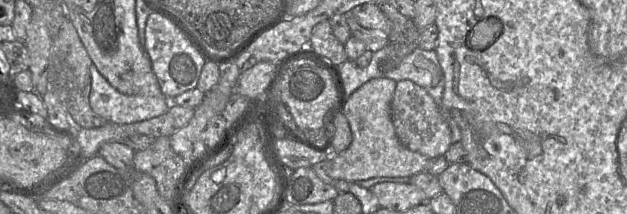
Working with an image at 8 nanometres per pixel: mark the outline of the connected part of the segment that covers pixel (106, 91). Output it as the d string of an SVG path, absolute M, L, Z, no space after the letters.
M94 64L90 68L90 75L90 106L97 115L104 118L108 123L132 124L161 116L168 112L171 107L170 100L174 99L166 98L159 84L145 84L139 93L134 95L122 94L101 75Z

